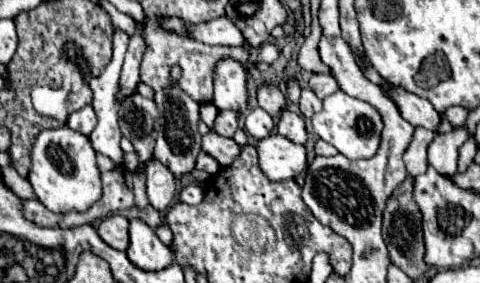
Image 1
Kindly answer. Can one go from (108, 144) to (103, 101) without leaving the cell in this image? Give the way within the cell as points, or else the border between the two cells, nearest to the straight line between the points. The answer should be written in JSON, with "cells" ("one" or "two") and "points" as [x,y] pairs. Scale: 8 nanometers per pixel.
{"cells":"one","points":[[104,124]]}

